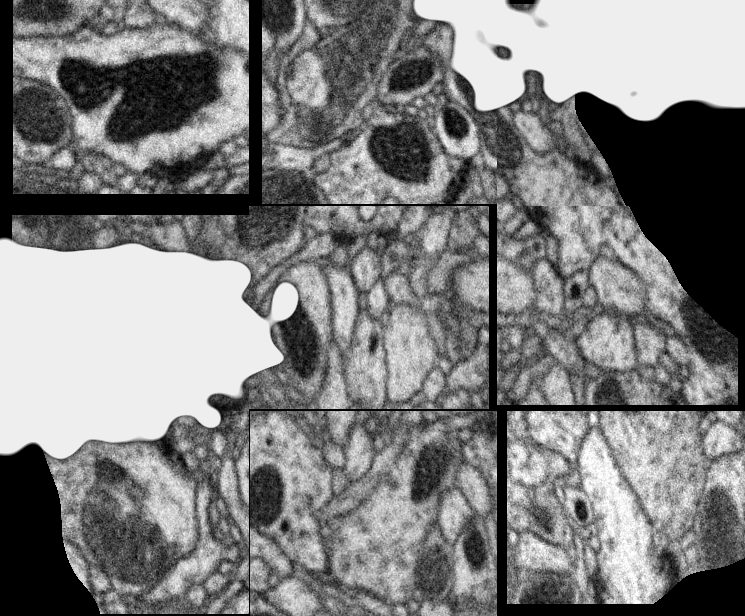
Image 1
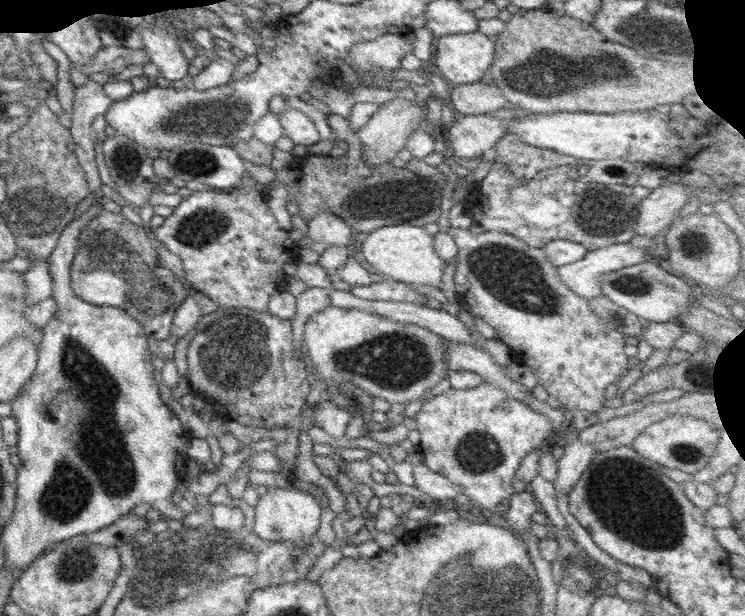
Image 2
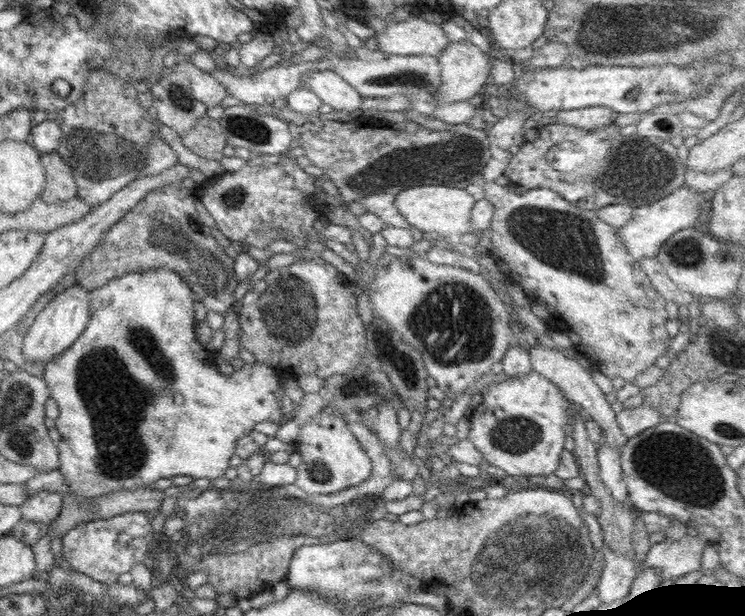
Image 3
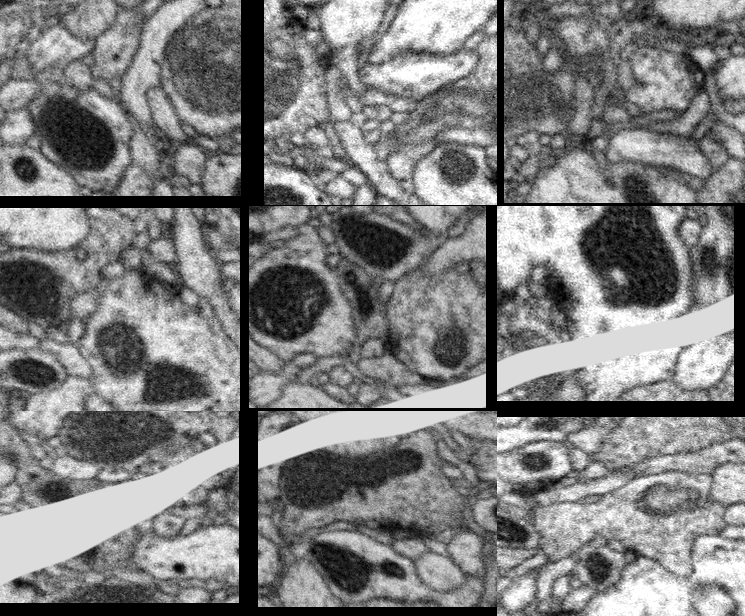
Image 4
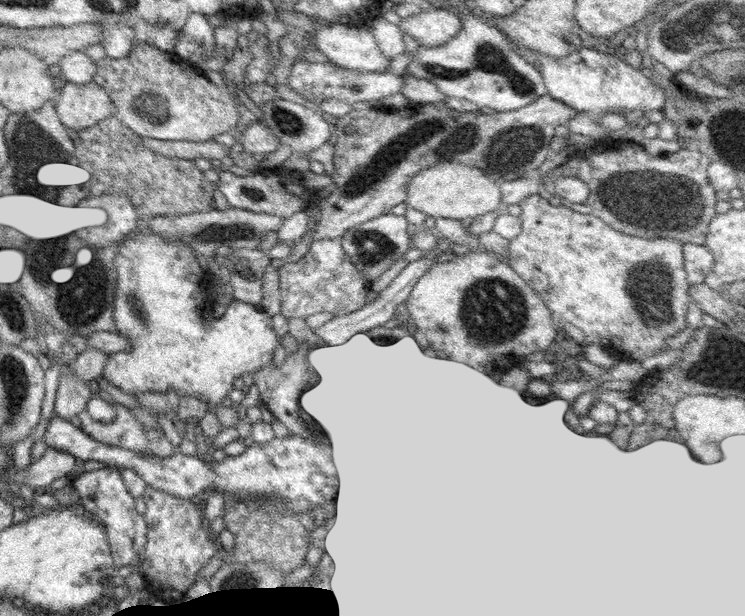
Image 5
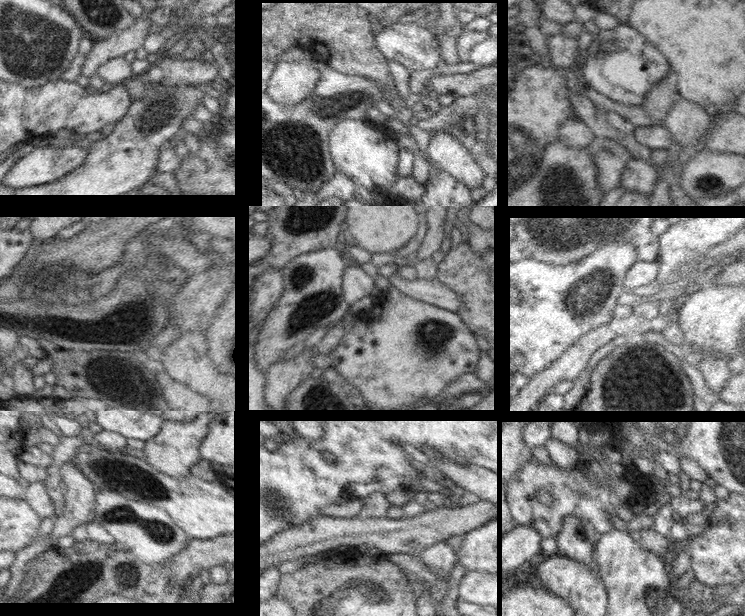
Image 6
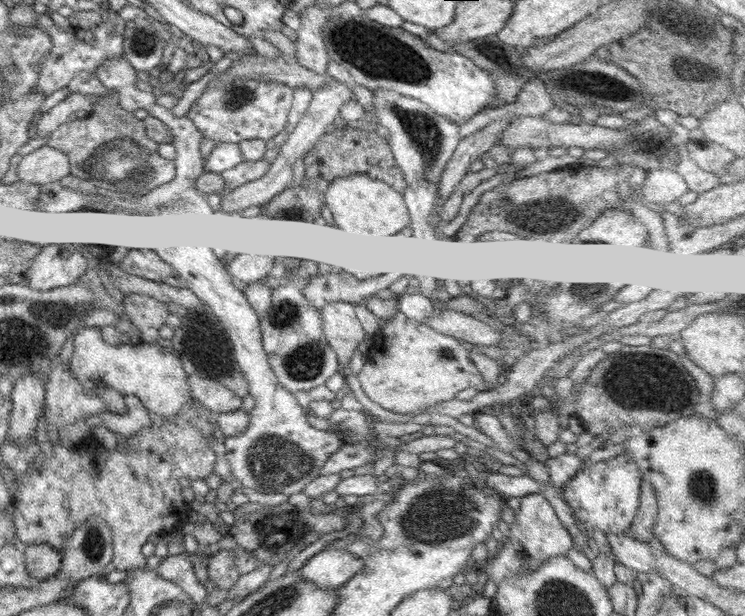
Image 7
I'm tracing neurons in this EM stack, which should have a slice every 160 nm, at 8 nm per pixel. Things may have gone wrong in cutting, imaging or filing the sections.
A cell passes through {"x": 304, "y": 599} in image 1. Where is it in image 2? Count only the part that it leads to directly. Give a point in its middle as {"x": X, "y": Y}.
{"x": 577, "y": 456}

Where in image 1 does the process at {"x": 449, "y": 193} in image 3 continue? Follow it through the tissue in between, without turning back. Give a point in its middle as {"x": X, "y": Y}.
{"x": 408, "y": 351}

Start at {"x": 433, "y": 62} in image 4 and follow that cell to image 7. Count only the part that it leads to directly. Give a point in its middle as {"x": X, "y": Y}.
{"x": 331, "y": 568}

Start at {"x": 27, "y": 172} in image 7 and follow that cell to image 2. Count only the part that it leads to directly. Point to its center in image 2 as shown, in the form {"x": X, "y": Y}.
{"x": 1, "y": 247}

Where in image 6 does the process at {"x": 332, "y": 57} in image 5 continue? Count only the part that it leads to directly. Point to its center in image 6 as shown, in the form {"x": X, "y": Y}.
{"x": 488, "y": 487}

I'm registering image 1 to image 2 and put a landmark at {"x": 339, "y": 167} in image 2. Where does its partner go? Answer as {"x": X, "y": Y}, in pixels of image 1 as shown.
{"x": 475, "y": 241}

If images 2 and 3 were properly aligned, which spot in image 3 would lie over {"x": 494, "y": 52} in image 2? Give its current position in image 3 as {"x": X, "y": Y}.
{"x": 548, "y": 19}

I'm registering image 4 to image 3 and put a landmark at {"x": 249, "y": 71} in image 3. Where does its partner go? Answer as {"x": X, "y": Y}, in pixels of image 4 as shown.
{"x": 502, "y": 593}

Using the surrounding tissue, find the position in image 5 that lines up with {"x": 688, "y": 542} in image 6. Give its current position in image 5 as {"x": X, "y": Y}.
{"x": 234, "y": 469}

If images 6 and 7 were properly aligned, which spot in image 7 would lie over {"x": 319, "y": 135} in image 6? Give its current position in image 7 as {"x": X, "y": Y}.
{"x": 59, "y": 340}

